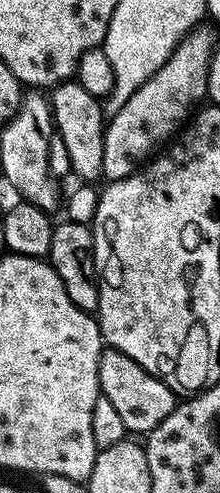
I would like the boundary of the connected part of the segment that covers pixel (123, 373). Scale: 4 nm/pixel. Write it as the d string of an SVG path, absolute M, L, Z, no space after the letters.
M110 347L104 348L99 356L99 392L102 397L113 403L113 408L121 414L128 434L146 435L173 411L177 404L177 394L161 379L149 375L141 363L133 363L129 355L121 355L121 351Z

